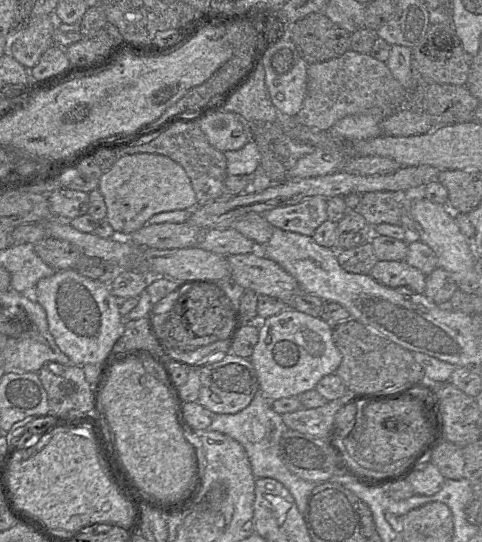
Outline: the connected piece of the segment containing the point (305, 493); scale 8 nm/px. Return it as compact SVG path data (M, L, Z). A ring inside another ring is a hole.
M259 389L245 409L235 414L213 415L213 421L206 430L220 432L239 442L247 453L254 477L256 479L273 478L282 483L294 498L299 512L303 515L307 499L319 483L299 478L291 473L283 463L280 457L280 439L288 429L282 416L272 409L271 401Z

